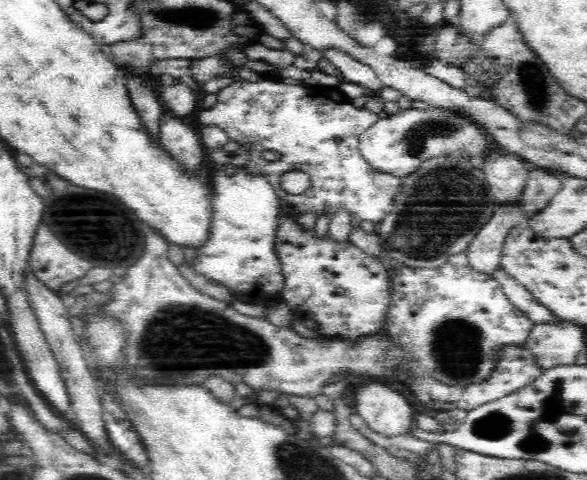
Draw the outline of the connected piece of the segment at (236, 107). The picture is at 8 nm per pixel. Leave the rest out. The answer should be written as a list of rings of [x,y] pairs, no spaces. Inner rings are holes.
[[[261,78],[258,81],[247,81],[247,80],[237,80],[233,81],[233,84],[226,86],[223,90],[220,90],[218,93],[217,104],[213,109],[208,109],[205,111],[201,111],[198,120],[198,124],[201,124],[200,128],[203,126],[218,126],[219,128],[223,128],[227,137],[230,140],[234,140],[239,144],[248,144],[248,159],[244,164],[244,168],[248,170],[248,172],[252,172],[252,174],[262,174],[270,183],[271,186],[275,189],[276,194],[278,195],[278,199],[284,207],[292,210],[292,212],[297,213],[297,217],[303,212],[315,212],[316,218],[319,218],[323,212],[328,212],[333,215],[333,212],[337,212],[337,208],[345,208],[349,214],[355,218],[355,220],[360,220],[360,222],[381,222],[381,220],[385,220],[385,216],[390,212],[390,208],[393,205],[393,196],[398,192],[398,188],[402,184],[401,177],[396,177],[395,175],[391,175],[386,172],[381,172],[377,170],[373,170],[373,167],[369,166],[365,159],[362,158],[361,151],[359,150],[359,140],[362,132],[365,132],[367,128],[375,121],[378,120],[382,114],[373,114],[369,110],[363,108],[357,108],[357,106],[353,106],[353,103],[346,98],[341,91],[339,91],[339,87],[331,87],[331,86],[322,86],[320,84],[316,85],[293,85],[293,84],[281,84],[281,82],[271,82],[271,78]],[[267,150],[272,150],[273,152],[279,152],[281,157],[278,161],[265,161],[261,154],[263,152],[267,152]],[[289,170],[298,170],[299,172],[304,172],[309,175],[311,184],[309,188],[303,192],[303,194],[289,194],[287,191],[283,190],[281,187],[281,176],[285,174],[285,172],[289,172]]]

